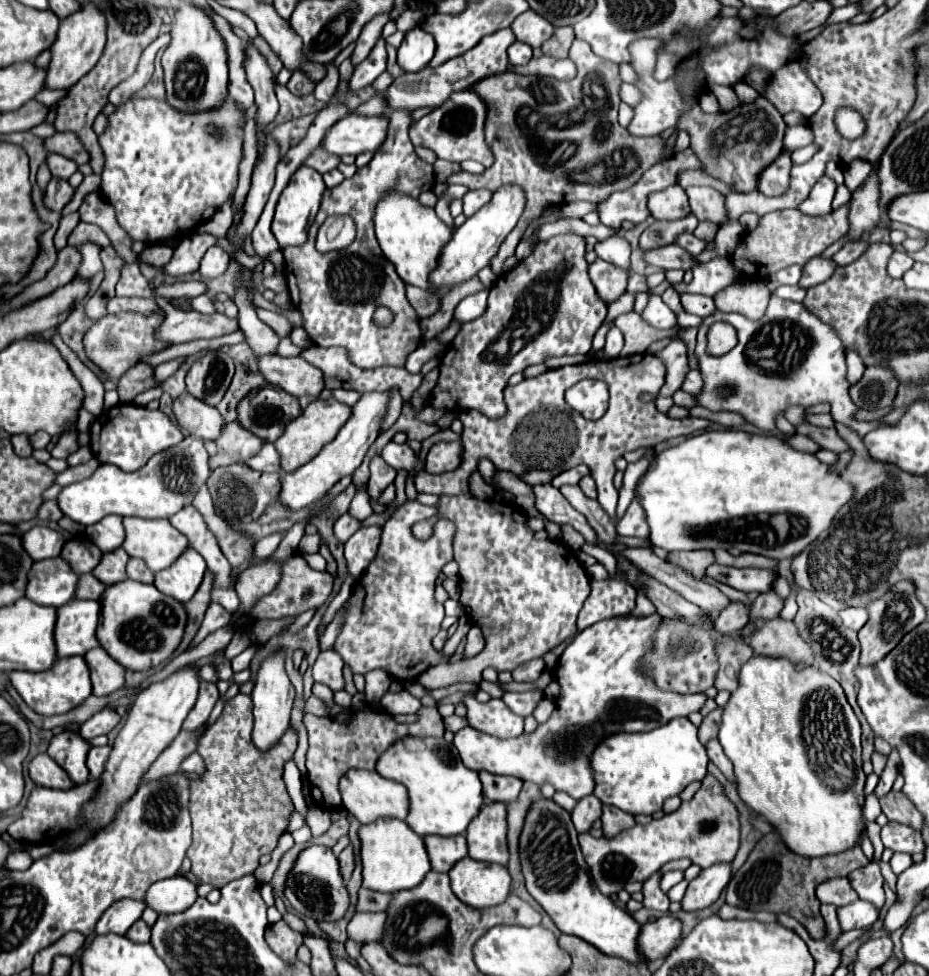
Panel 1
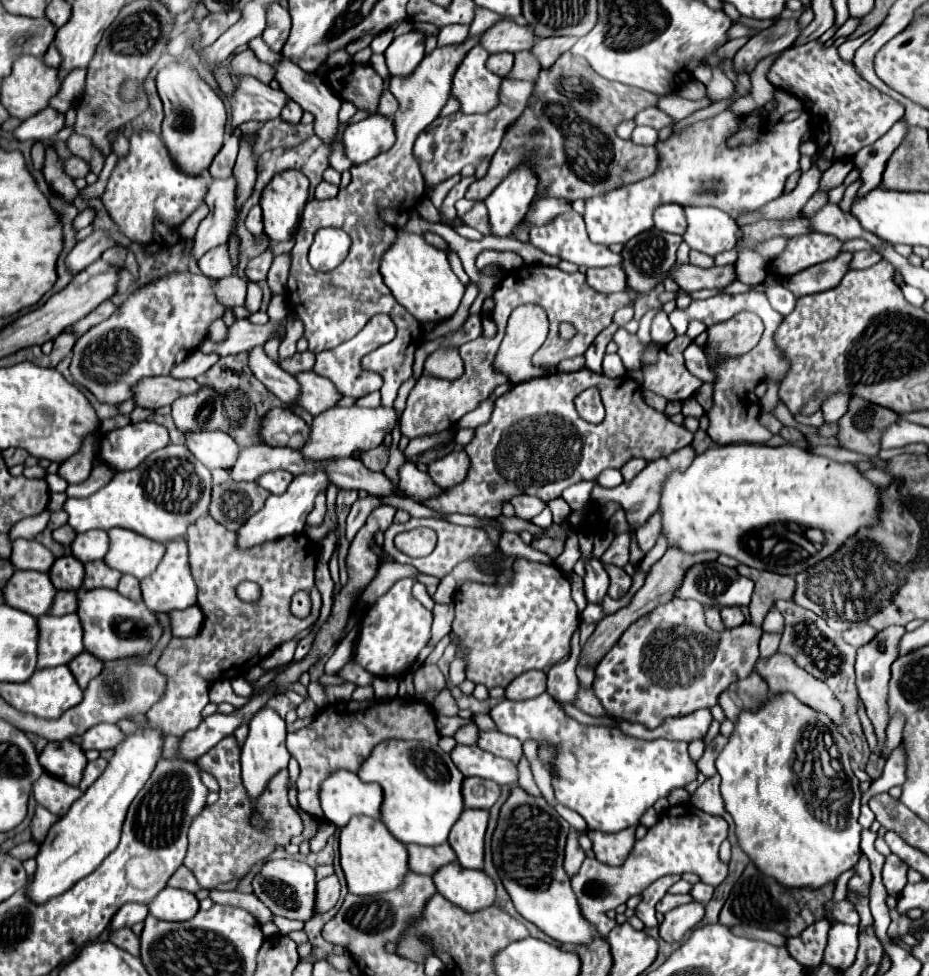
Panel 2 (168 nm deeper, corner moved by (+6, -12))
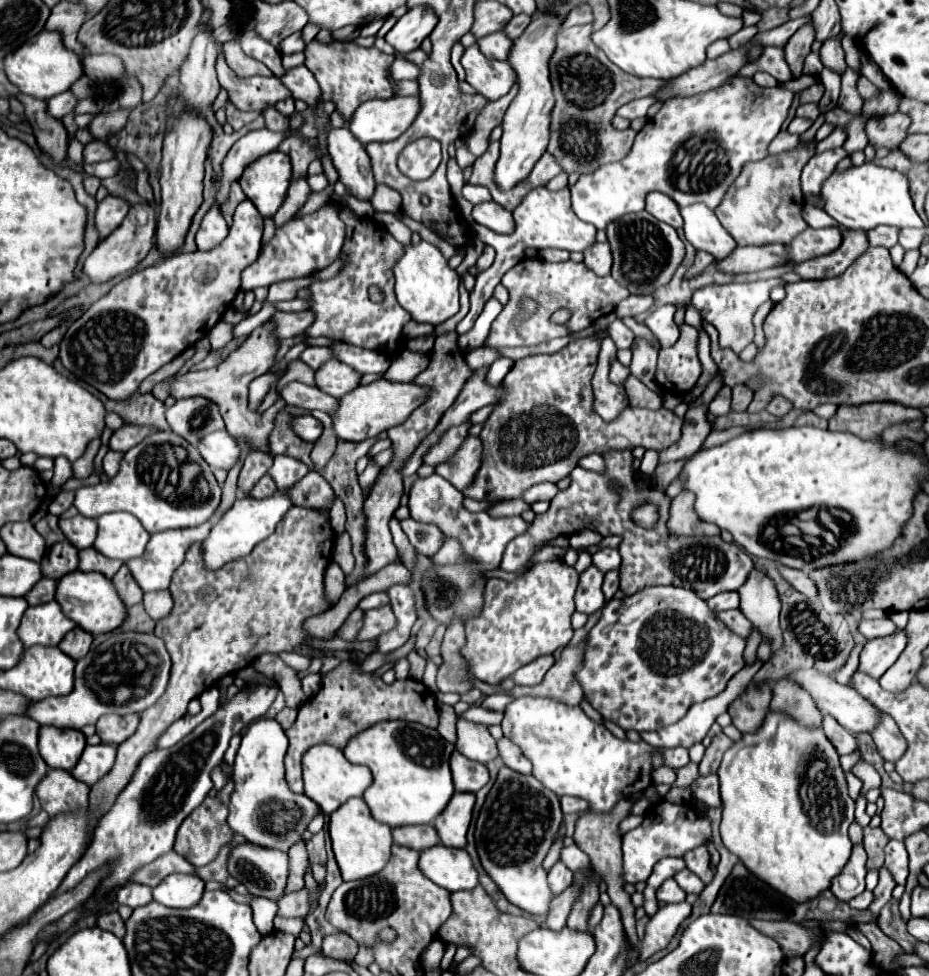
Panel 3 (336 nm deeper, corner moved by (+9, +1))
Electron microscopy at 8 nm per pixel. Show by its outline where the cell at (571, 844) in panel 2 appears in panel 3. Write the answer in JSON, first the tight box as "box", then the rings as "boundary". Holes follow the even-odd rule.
{"box":[548,861,572,897],"boundary":[[[560,861],[554,863],[554,867],[548,871],[548,887],[550,887],[552,895],[558,897],[570,885],[572,885],[572,871],[566,869],[566,865],[562,865]]]}

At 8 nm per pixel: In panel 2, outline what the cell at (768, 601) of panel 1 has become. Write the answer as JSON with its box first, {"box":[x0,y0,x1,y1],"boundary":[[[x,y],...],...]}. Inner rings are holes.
{"box":[593,598,763,728],"boundary":[[[675,598],[663,606],[657,606],[647,616],[631,624],[619,642],[605,654],[605,658],[595,668],[593,688],[601,698],[605,710],[611,716],[625,718],[629,722],[641,722],[649,728],[659,726],[669,716],[691,714],[699,708],[711,708],[717,704],[717,696],[735,680],[749,676],[753,664],[759,658],[759,640],[763,628],[751,622],[745,622],[733,630],[713,632],[705,624],[703,606],[695,600]]]}

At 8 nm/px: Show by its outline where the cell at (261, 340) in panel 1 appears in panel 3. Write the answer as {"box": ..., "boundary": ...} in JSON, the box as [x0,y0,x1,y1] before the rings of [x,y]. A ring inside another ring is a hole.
{"box":[280,383,338,417],"boundary":[[[288,383],[280,391],[280,395],[284,397],[284,401],[288,405],[296,405],[296,407],[302,407],[302,409],[308,409],[308,411],[320,409],[320,411],[328,413],[330,417],[334,417],[336,409],[338,409],[336,397],[322,393],[318,387],[308,387],[304,383]]]}

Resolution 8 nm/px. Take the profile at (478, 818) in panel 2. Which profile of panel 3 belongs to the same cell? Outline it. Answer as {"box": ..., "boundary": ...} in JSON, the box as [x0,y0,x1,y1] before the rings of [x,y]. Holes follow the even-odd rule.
{"box":[434,793,474,847],"boundary":[[[454,793],[446,809],[436,817],[434,827],[440,843],[446,847],[464,847],[466,831],[470,827],[474,807],[474,793]]]}

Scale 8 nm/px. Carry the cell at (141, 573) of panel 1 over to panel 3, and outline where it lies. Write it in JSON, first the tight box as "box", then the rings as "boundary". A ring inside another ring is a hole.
{"box":[112,565,144,607],"boundary":[[[122,565],[118,569],[118,573],[112,577],[112,583],[114,583],[114,587],[116,587],[116,591],[122,597],[122,603],[126,607],[132,607],[132,605],[136,605],[136,603],[142,601],[144,593],[138,587],[138,583],[134,581],[134,577],[130,575],[130,571],[126,569],[126,565]]]}

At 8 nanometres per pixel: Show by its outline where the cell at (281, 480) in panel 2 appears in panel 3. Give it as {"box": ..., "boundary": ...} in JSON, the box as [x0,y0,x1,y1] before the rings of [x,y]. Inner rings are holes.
{"box":[270,455,310,491],"boundary":[[[274,455],[274,465],[270,467],[270,477],[276,481],[278,489],[280,491],[286,491],[290,489],[294,483],[298,483],[302,477],[306,477],[310,469],[294,459],[294,457],[288,457],[288,455]]]}

